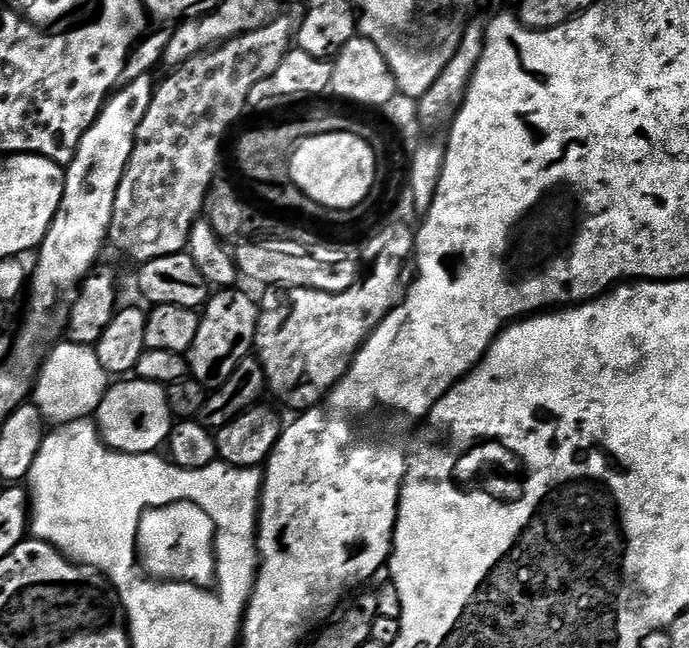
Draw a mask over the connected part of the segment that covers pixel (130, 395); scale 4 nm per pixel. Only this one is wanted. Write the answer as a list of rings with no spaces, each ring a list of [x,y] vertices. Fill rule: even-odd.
[[[124,378],[113,383],[102,398],[94,417],[100,438],[114,452],[155,453],[168,443],[174,417],[168,405],[168,389],[163,384]]]

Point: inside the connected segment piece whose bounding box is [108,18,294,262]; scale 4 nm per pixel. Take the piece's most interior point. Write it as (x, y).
(161, 196)

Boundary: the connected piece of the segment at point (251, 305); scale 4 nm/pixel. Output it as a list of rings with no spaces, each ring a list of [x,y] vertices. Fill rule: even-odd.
[[[233,286],[213,291],[209,295],[208,303],[200,312],[200,325],[194,337],[194,346],[190,346],[186,354],[191,379],[197,380],[206,390],[221,388],[226,378],[238,370],[238,362],[249,356],[256,343],[260,305],[238,289]]]

